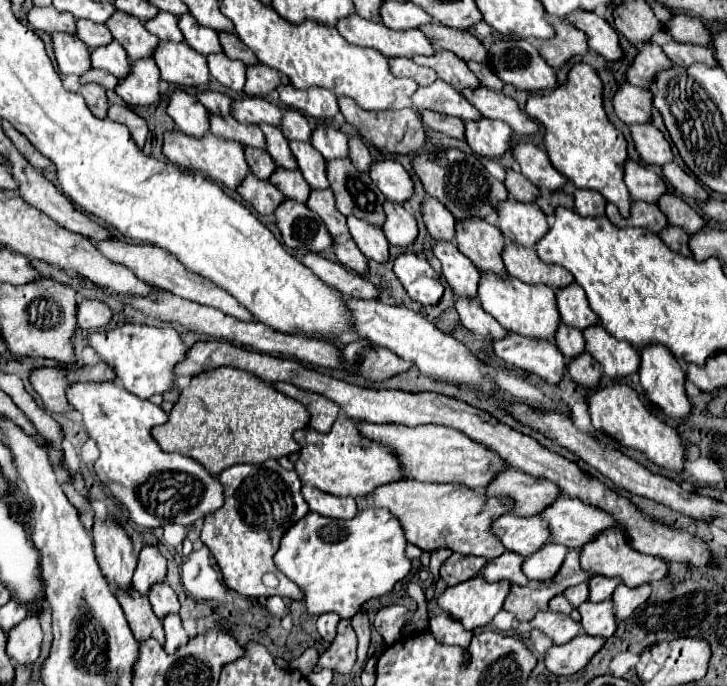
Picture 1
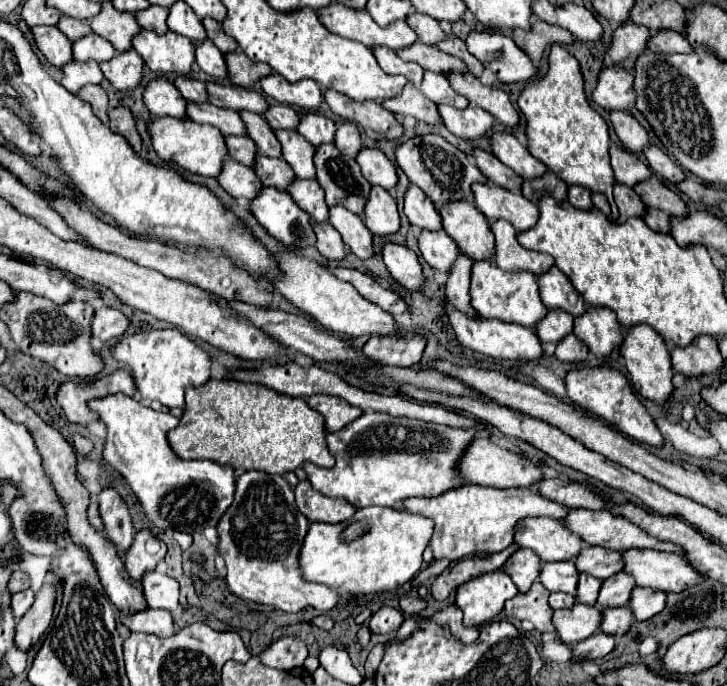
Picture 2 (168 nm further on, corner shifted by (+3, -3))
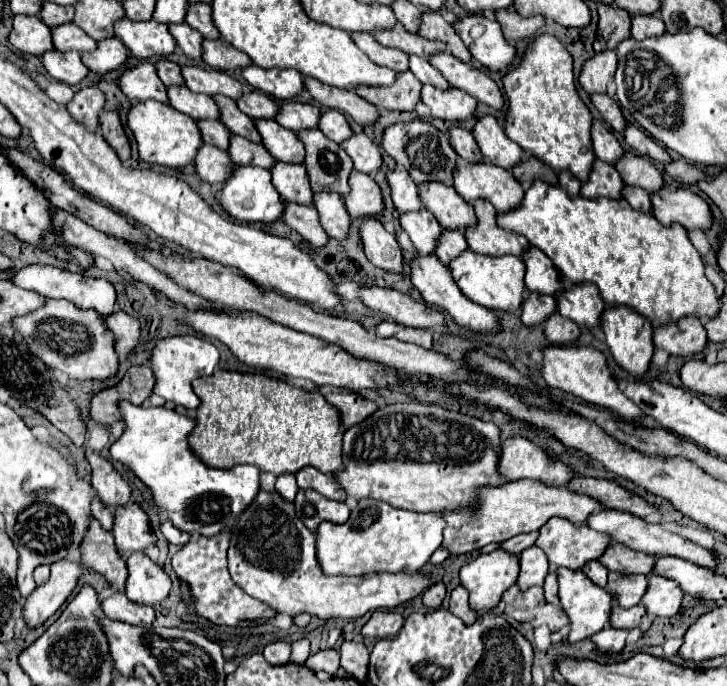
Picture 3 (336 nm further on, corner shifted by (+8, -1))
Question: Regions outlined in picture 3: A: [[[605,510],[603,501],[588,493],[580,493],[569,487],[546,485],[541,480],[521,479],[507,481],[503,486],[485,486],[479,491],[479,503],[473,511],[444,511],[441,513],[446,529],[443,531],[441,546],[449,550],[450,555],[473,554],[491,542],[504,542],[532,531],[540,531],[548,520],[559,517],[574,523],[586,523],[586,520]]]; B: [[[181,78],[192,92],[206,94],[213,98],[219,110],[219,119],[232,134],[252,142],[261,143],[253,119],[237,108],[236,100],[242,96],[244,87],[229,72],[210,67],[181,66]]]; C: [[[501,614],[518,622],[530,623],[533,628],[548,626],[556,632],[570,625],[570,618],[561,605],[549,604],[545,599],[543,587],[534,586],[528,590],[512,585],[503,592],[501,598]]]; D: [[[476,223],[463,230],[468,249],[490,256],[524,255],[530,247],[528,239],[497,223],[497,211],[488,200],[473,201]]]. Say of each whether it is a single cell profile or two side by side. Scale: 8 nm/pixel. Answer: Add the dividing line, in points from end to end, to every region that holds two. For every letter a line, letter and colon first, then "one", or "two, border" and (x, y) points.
A: one
B: two, border (211, 96), (215, 93), (223, 93), (235, 101)
C: one
D: one

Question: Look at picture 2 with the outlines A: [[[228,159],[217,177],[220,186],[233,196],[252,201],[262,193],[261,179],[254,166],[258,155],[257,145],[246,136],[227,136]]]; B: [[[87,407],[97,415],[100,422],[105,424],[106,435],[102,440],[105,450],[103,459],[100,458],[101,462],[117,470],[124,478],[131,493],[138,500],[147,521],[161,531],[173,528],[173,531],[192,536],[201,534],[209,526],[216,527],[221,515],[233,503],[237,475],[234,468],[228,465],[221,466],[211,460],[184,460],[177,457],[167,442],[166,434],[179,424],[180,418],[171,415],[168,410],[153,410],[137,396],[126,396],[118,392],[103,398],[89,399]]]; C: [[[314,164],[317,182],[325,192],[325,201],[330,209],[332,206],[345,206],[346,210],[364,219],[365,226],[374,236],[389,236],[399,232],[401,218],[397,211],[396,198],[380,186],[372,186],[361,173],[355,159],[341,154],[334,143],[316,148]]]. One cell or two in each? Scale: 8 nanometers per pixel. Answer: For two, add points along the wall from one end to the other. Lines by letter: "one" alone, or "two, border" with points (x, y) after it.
A: two, border (228, 157), (241, 164), (253, 168)
B: one
C: two, border (372, 186), (371, 193), (364, 206), (363, 217)

